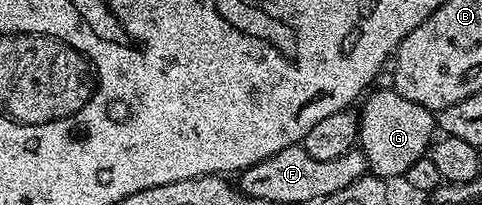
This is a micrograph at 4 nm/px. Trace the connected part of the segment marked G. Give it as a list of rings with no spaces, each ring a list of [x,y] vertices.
[[[385,86],[381,92],[376,91],[369,91],[358,108],[358,146],[366,154],[371,175],[403,178],[406,170],[410,170],[418,158],[429,155],[438,132],[438,120],[429,108],[418,106],[418,102],[410,102],[410,98],[402,98],[402,94],[391,87]]]

